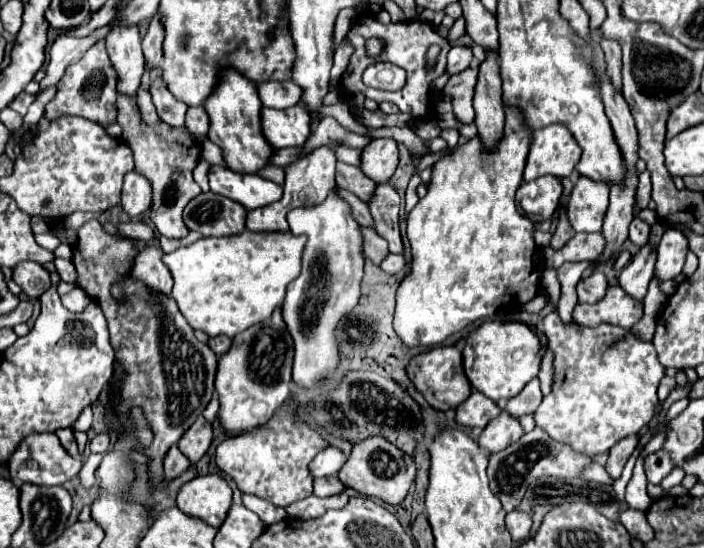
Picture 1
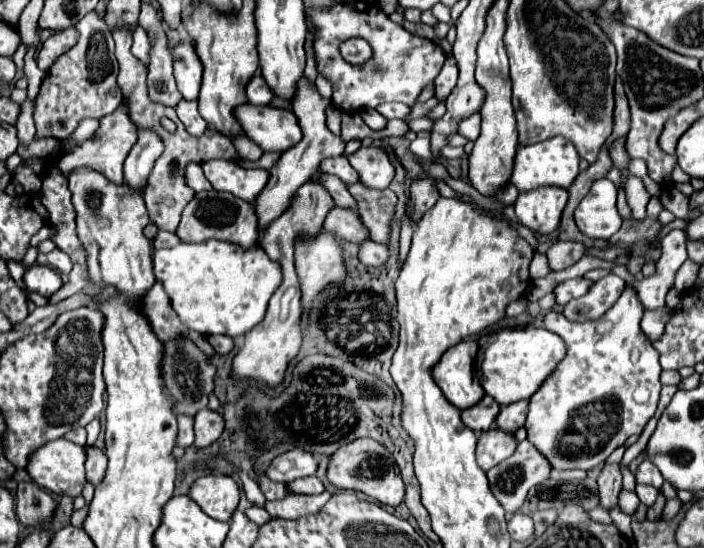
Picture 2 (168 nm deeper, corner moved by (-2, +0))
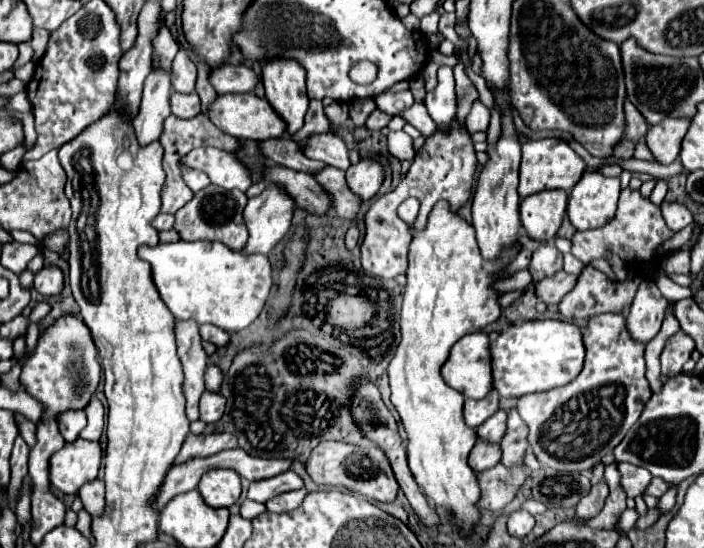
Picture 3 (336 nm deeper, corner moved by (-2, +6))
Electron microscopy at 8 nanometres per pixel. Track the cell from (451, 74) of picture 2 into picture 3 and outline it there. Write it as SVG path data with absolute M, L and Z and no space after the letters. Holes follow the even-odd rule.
M449 66L439 68L437 76L439 76L439 84L435 86L435 90L427 92L425 106L429 110L429 116L437 122L437 126L445 128L455 118L455 110L457 110L455 78Z

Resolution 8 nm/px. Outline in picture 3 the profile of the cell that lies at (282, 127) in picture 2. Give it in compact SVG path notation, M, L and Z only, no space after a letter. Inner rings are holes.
M249 92L249 94L223 94L223 96L217 96L217 100L209 108L209 118L213 120L213 124L219 130L223 130L223 132L227 132L231 136L237 136L241 140L263 142L263 140L269 140L269 138L281 138L287 132L287 124L273 110L273 106L265 98L255 96L253 92Z

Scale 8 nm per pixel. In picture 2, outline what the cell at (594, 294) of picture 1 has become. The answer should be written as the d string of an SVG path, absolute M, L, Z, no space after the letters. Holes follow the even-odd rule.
M573 278L573 280L561 282L561 284L553 290L553 294L555 294L555 304L565 306L569 300L583 296L583 294L589 290L591 284L593 284L593 282L589 282L589 280L585 280L585 278Z

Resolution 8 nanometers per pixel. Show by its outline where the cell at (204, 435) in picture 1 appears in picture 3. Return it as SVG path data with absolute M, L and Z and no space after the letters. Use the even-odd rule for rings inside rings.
M203 392L201 402L199 402L199 412L201 412L201 420L205 424L219 422L225 412L225 398L215 392Z

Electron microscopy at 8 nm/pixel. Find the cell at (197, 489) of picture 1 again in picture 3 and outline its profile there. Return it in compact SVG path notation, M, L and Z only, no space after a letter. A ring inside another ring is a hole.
M225 468L209 470L201 476L197 490L203 496L207 506L229 508L241 496L241 478L237 472L231 472Z

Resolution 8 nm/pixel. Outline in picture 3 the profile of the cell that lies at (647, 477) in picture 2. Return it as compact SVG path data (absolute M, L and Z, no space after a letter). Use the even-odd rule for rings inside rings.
M619 462L619 472L623 476L621 484L623 484L623 490L627 492L629 498L635 498L639 494L645 492L647 484L651 482L651 472L647 472L645 468L641 466L635 466L635 464L627 464L627 462Z

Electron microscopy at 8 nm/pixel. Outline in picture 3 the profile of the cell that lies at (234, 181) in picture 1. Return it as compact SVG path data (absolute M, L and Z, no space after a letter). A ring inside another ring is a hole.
M195 148L187 156L183 156L183 162L191 168L203 170L215 186L225 190L239 188L245 192L253 184L249 166L231 152L217 148Z

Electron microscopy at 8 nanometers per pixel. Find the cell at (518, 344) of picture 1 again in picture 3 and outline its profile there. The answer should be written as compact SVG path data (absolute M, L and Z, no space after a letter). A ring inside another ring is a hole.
M531 320L513 324L507 330L499 332L497 340L491 342L489 352L493 388L499 392L501 400L517 400L519 396L531 392L565 386L581 372L585 358L579 326L561 320Z

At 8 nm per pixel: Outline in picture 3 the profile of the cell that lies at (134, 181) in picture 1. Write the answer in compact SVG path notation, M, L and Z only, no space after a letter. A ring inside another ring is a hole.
M153 70L145 80L141 108L133 120L133 130L141 146L147 146L161 138L163 122L171 114L169 94L171 94L169 76L163 76L163 72Z

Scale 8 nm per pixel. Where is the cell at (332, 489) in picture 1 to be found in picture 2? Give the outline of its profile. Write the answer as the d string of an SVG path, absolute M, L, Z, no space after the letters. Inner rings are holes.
M307 476L307 478L301 478L301 480L289 482L287 490L289 490L289 494L321 494L325 488L323 488L319 478Z

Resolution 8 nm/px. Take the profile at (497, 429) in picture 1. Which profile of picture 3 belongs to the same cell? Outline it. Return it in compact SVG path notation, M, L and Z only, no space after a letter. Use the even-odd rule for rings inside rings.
M477 440L469 454L469 466L475 472L483 472L501 462L501 446L487 440Z

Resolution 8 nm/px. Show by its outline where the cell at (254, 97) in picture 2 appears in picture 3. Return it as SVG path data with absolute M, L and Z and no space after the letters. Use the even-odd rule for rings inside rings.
M225 64L223 68L217 68L211 74L209 82L217 90L217 94L227 94L227 92L245 94L245 92L253 92L261 80L253 68Z

